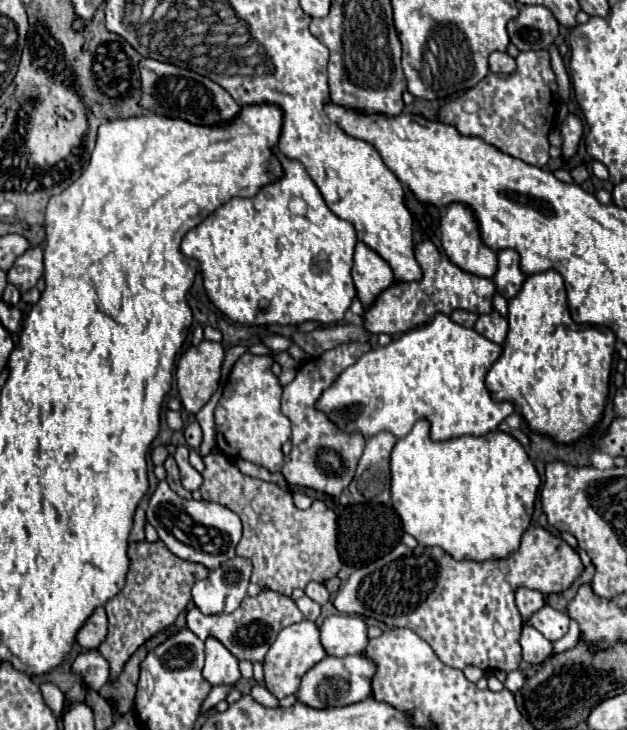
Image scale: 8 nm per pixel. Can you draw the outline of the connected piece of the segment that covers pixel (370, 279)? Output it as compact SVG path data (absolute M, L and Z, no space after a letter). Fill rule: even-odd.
M358 242L356 252L354 252L354 268L352 268L352 278L356 286L356 294L366 308L370 308L380 292L390 288L394 284L392 268L368 246Z

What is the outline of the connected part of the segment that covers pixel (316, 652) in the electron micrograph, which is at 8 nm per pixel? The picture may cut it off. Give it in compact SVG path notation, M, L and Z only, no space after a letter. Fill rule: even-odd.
M304 620L304 622L298 622L298 624L286 626L276 636L276 640L270 646L266 660L264 660L264 684L266 684L266 688L278 700L284 698L284 696L296 694L296 690L300 686L300 678L304 676L304 672L310 670L324 656L326 656L326 652L320 644L320 632L318 632L318 626L314 622Z

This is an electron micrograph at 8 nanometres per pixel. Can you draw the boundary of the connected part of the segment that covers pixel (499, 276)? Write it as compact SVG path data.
M514 250L498 252L498 270L492 280L498 294L502 294L506 300L512 300L520 292L526 276L520 270L520 256Z

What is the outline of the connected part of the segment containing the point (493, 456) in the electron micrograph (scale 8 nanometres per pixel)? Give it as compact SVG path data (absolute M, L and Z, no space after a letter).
M418 420L408 436L400 438L390 456L392 506L404 530L422 546L438 546L454 560L502 560L516 550L520 536L532 520L540 476L526 450L510 434L492 430L484 436L462 436L462 440L434 442L428 436L426 420Z

